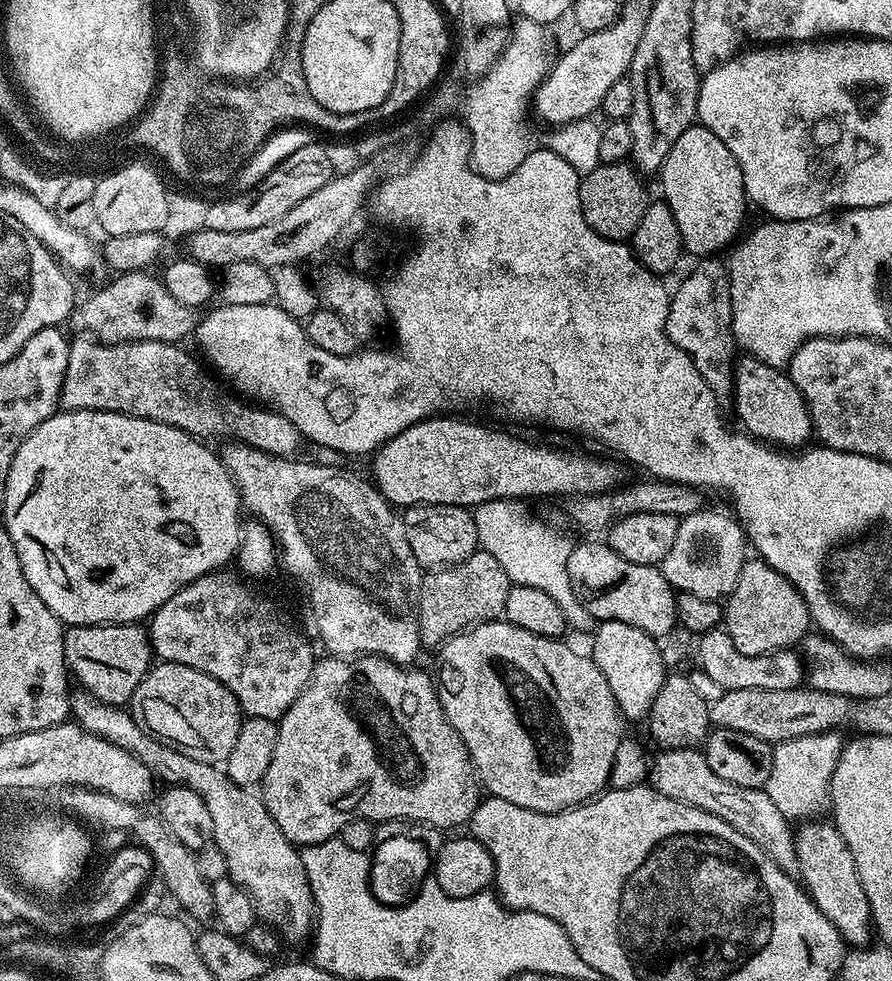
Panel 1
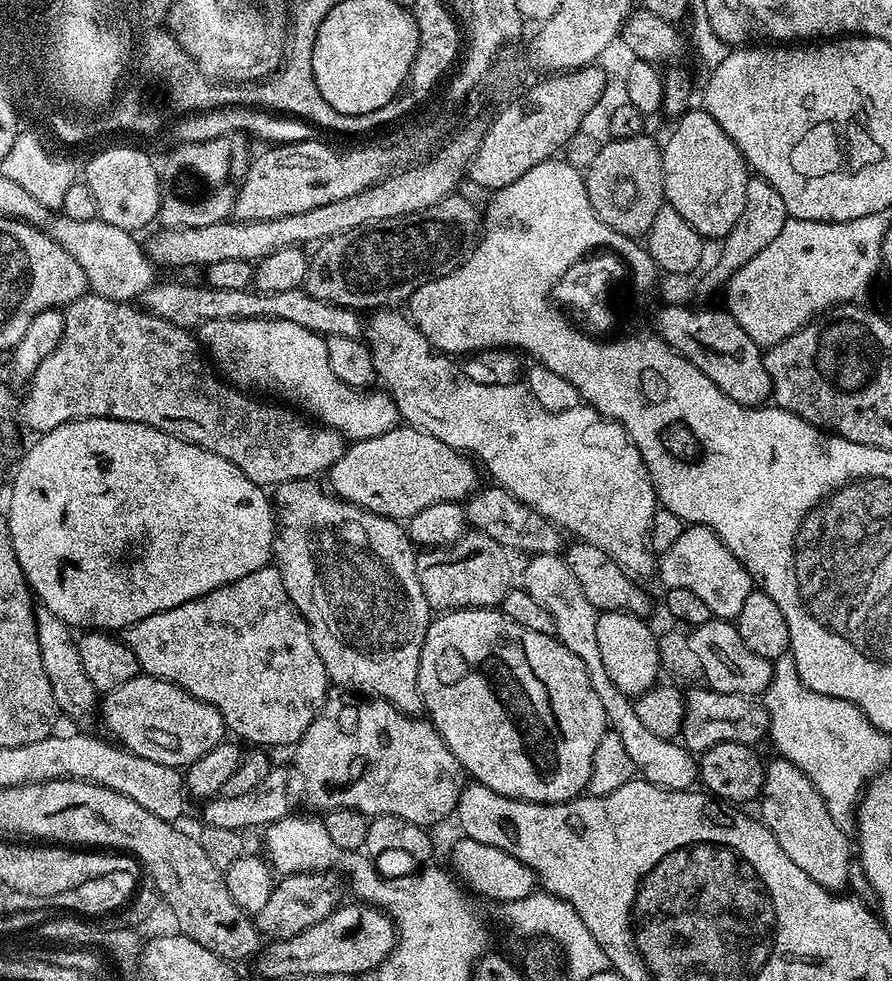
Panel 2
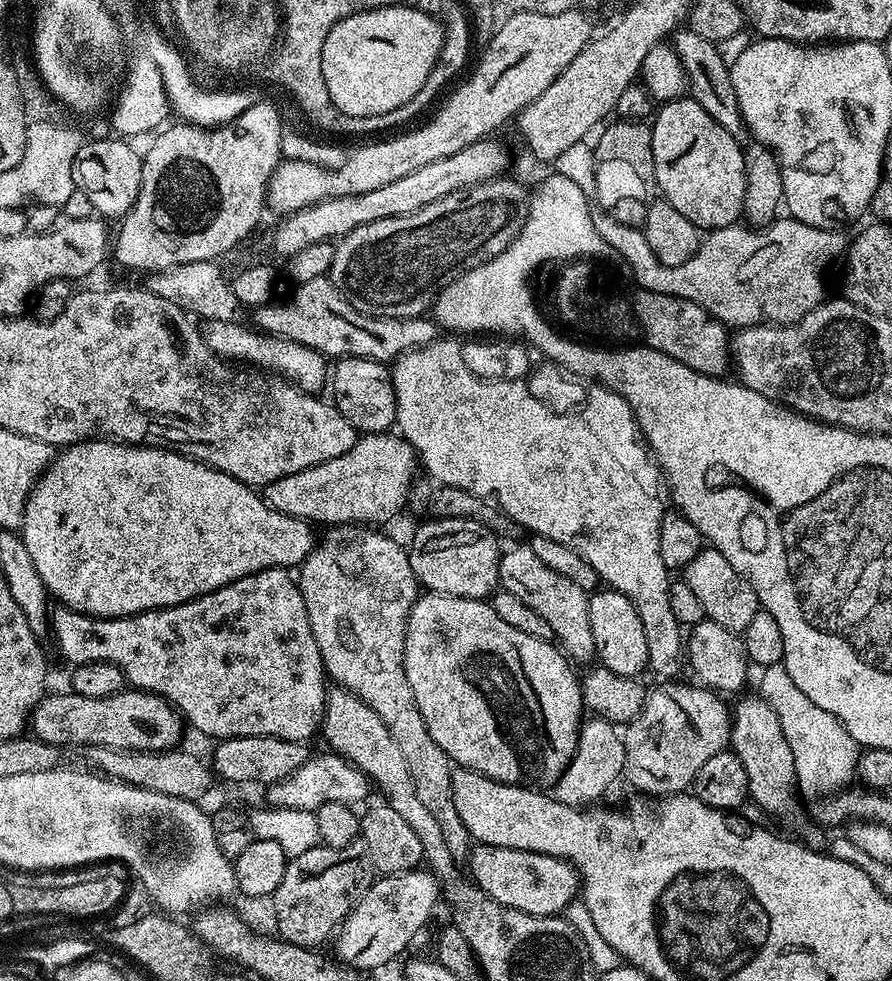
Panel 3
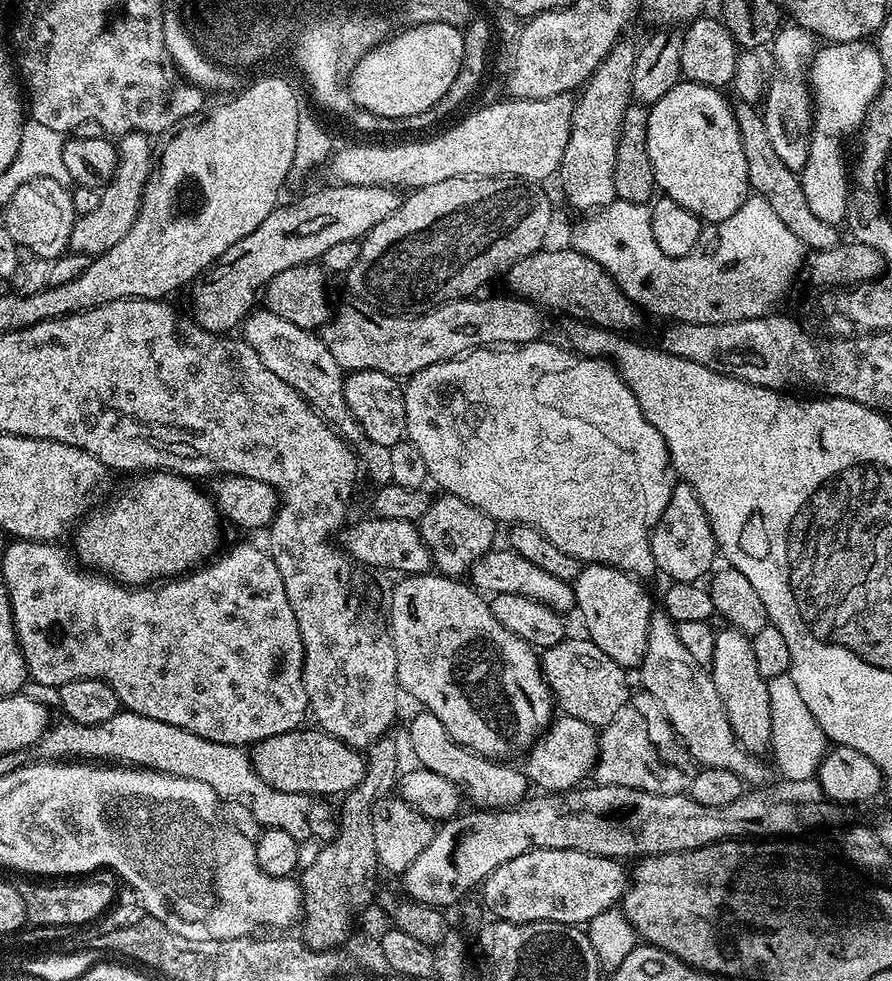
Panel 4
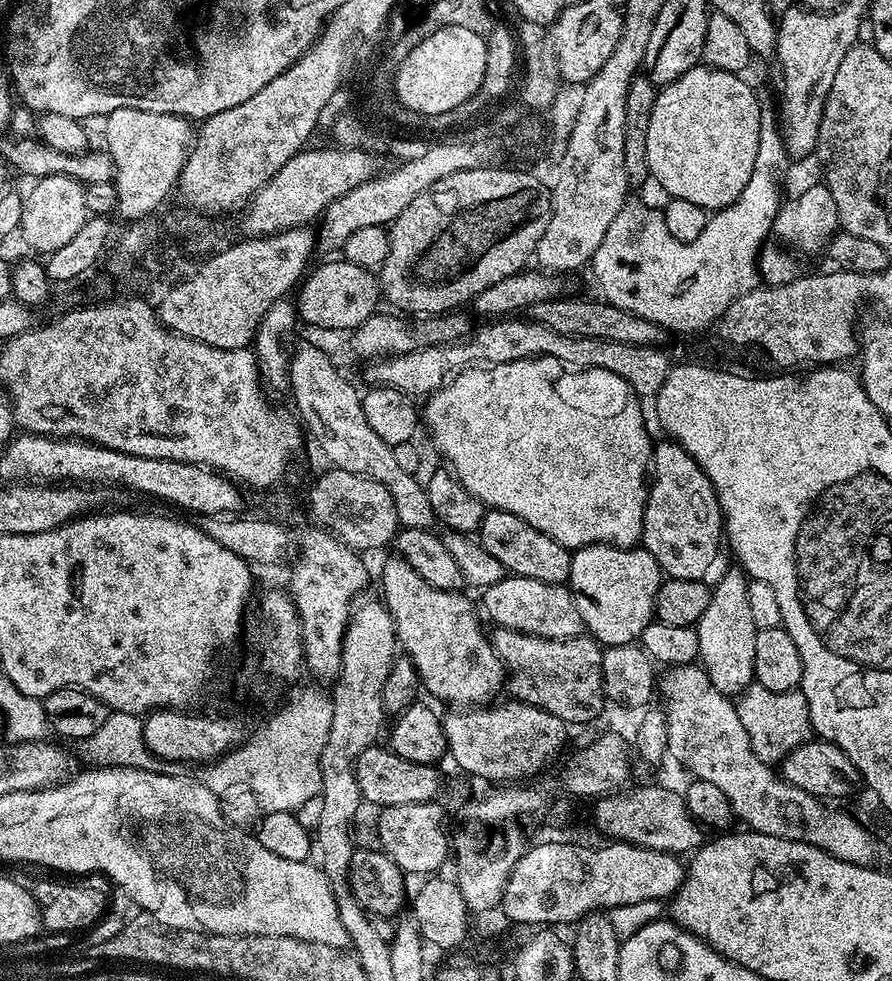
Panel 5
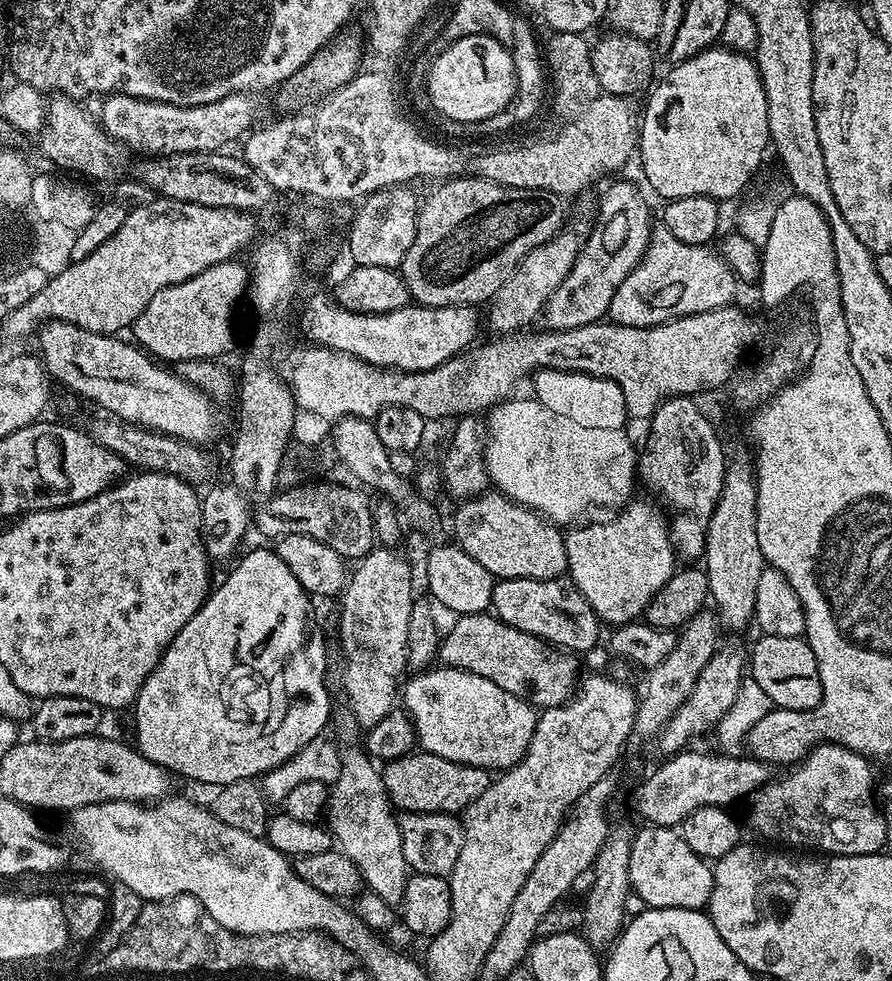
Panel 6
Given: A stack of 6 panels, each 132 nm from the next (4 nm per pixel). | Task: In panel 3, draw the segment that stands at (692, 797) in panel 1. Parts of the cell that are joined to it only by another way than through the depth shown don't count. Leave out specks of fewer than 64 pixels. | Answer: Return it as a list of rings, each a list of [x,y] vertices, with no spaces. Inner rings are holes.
[[[531,546],[512,548],[509,552],[507,549],[501,555],[499,587],[517,598],[522,598],[522,602],[526,602],[530,610],[542,614],[542,618],[550,622],[552,635],[569,661],[577,665],[584,663],[587,665],[589,663],[587,660],[596,656],[594,630],[590,630],[589,593],[584,592],[582,586],[570,582],[570,578],[562,578],[562,574],[554,574],[554,570],[550,570],[550,566],[545,566],[542,558],[534,554]]]

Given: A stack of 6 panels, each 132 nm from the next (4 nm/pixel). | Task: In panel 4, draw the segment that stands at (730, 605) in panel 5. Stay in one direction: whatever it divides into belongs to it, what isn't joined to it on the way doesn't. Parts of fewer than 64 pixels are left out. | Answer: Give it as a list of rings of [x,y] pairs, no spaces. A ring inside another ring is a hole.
[[[724,626],[721,629],[721,632],[715,633],[712,642],[710,671],[714,690],[718,690],[718,694],[722,698],[722,706],[726,710],[726,718],[734,730],[736,740],[751,755],[763,757],[772,746],[772,715],[770,714],[768,681],[762,678],[762,674],[758,674],[758,662],[754,659],[754,646],[749,636],[731,626]]]

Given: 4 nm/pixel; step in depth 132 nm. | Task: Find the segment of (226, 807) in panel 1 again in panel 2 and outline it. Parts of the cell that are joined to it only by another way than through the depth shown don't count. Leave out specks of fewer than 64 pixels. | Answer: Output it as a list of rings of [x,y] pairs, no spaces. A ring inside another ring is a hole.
[[[43,606],[36,608],[36,629],[38,630],[39,652],[42,666],[50,681],[51,690],[59,713],[76,720],[82,720],[98,706],[98,689],[90,682],[85,667],[82,666],[81,652],[73,629],[51,614]]]

